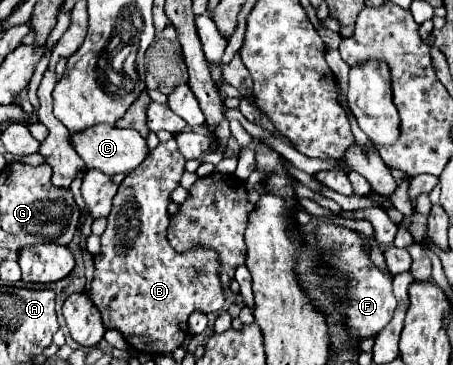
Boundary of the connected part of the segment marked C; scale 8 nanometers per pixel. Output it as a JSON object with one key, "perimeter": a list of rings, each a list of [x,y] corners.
{"perimeter":[[[95,125],[93,129],[87,129],[81,133],[81,137],[71,137],[75,151],[79,157],[85,161],[87,169],[99,169],[105,175],[115,175],[115,173],[131,173],[135,171],[149,155],[147,139],[141,137],[135,129],[119,129],[119,127],[109,127],[109,125]]]}

